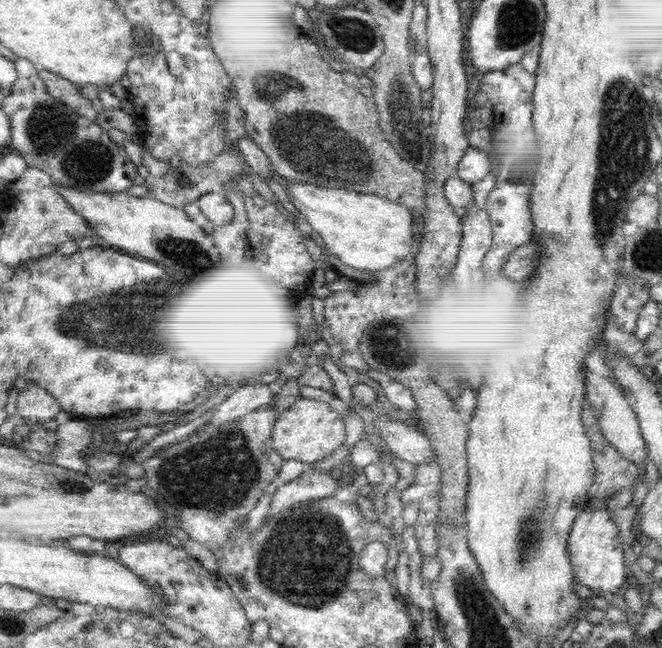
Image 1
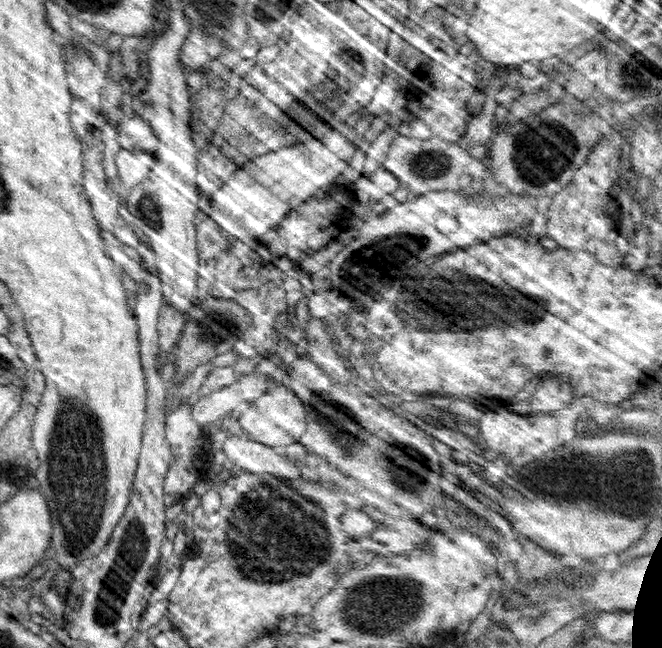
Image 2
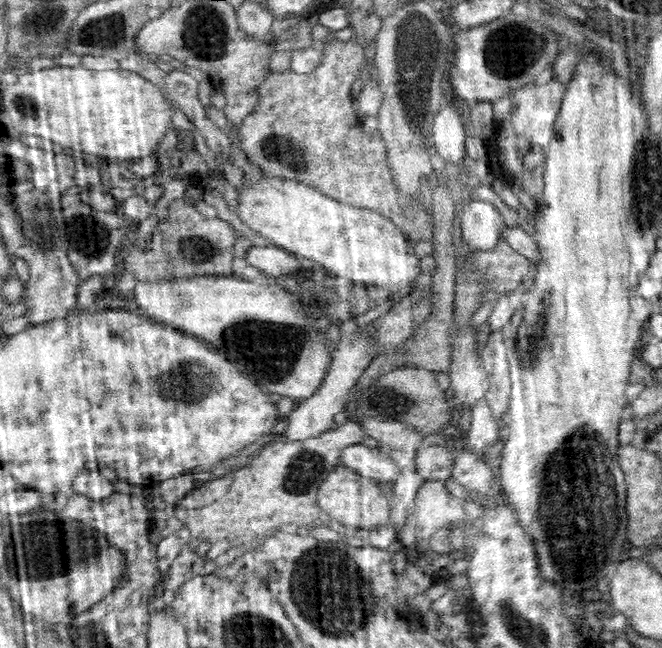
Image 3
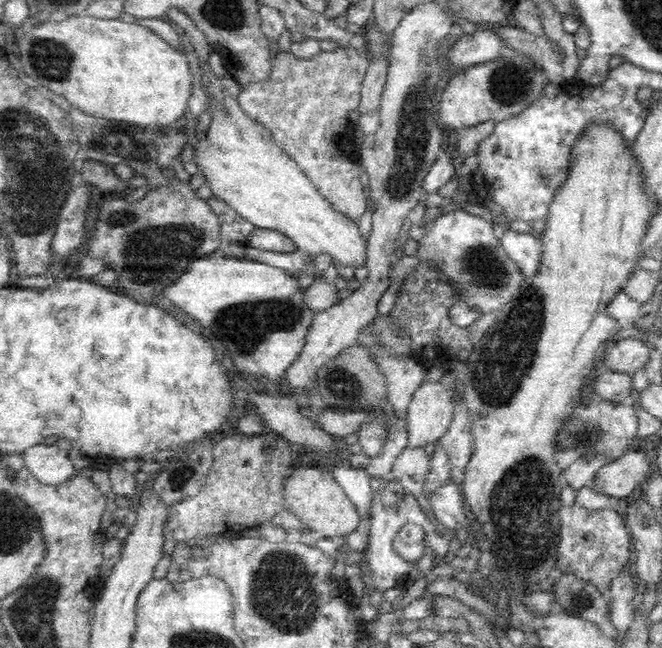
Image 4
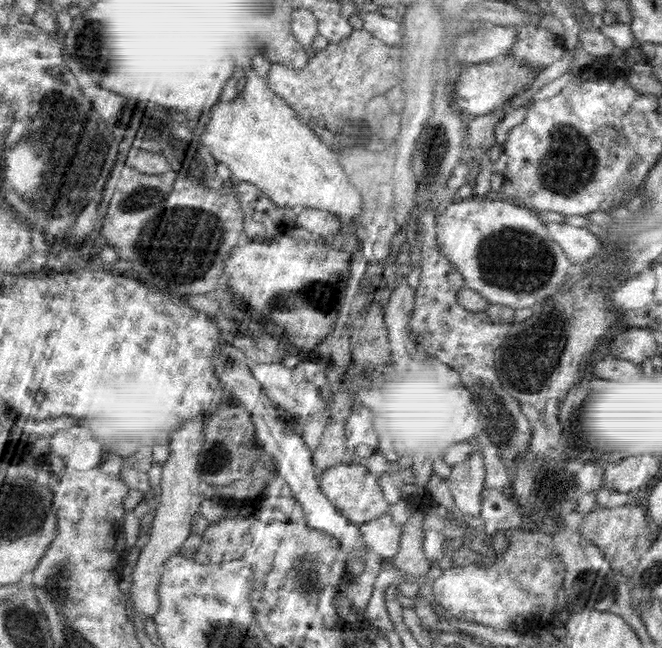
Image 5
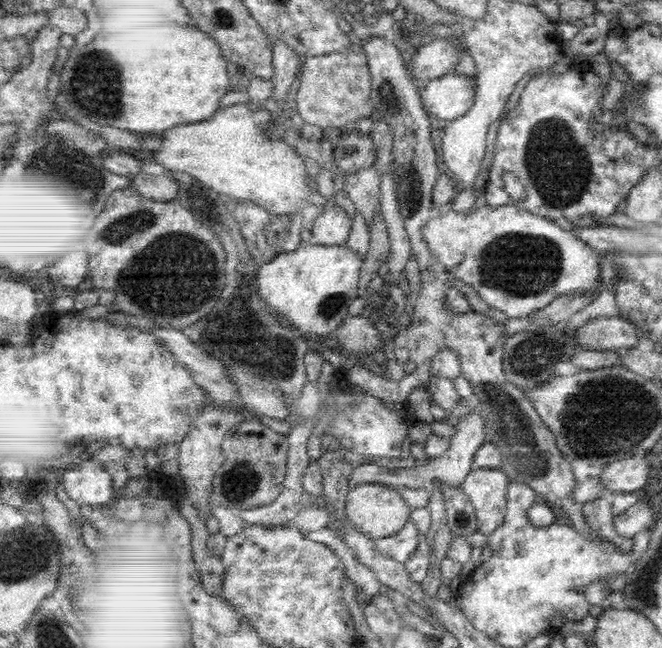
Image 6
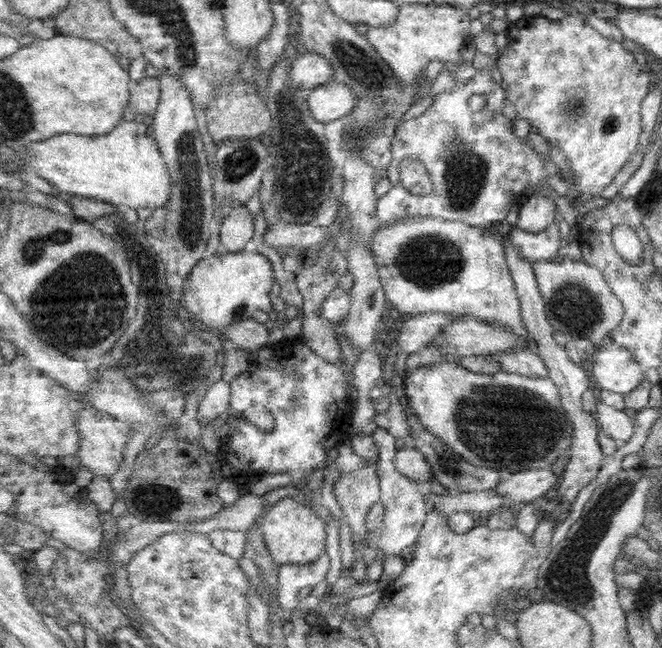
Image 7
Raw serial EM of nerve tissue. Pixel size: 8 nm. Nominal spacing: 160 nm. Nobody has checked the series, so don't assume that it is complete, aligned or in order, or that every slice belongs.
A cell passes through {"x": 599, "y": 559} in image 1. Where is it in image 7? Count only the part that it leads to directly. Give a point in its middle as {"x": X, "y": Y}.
{"x": 560, "y": 638}

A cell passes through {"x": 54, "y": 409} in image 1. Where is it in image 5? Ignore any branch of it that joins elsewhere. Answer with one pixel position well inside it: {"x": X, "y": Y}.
{"x": 79, "y": 448}

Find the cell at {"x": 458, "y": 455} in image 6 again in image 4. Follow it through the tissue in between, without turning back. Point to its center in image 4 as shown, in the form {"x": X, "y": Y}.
{"x": 431, "y": 413}

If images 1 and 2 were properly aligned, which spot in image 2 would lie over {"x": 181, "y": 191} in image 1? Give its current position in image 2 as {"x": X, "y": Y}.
{"x": 429, "y": 175}

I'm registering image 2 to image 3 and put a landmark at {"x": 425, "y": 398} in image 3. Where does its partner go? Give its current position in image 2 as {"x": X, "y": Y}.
{"x": 215, "y": 321}

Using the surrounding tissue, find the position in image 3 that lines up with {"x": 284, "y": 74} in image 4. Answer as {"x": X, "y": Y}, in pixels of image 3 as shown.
{"x": 272, "y": 91}

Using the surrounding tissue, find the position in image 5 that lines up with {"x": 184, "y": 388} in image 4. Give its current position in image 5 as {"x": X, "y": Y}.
{"x": 214, "y": 371}

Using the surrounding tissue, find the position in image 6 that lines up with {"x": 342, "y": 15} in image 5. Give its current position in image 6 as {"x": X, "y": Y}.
{"x": 324, "y": 28}

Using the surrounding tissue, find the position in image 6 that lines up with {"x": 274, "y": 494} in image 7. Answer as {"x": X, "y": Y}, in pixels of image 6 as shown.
{"x": 359, "y": 479}

